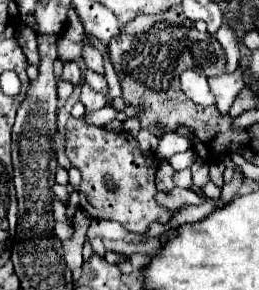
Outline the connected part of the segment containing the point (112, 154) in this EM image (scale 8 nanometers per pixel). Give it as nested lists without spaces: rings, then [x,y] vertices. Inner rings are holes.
[[[69,117],[65,127],[65,153],[73,167],[81,169],[79,205],[93,219],[119,221],[127,231],[145,235],[153,221],[167,223],[171,211],[155,203],[155,171],[157,161],[153,153],[141,151],[135,137],[127,131],[109,131],[95,125],[85,125],[81,119]],[[105,179],[117,179],[117,191],[111,191]]]

